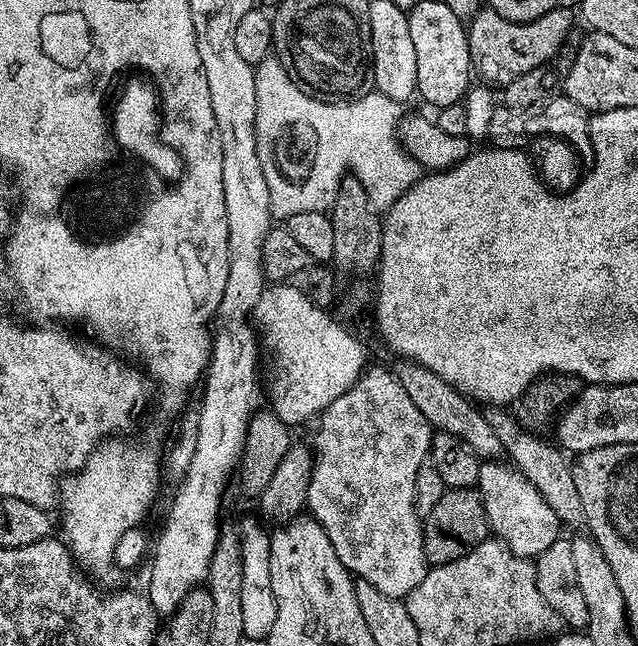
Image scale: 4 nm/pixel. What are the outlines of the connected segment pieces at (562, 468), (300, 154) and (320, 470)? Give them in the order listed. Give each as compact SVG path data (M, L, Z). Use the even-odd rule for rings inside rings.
M490 406L485 409L485 416L490 426L497 435L501 449L505 452L507 459L519 469L525 478L535 489L542 494L547 505L554 510L563 525L580 526L584 521L582 500L575 489L574 476L571 463L566 462L567 455L551 441L546 442L541 435L529 432L517 422L515 415L507 409Z
M270 54L261 64L255 65L254 94L256 95L256 145L258 162L266 176L270 190L270 206L276 218L287 218L307 212L328 212L336 203L336 195L345 183L348 168L364 187L373 208L387 210L410 186L414 186L422 175L421 165L401 147L398 129L402 119L401 101L386 98L375 90L361 100L329 102L317 100L303 92L286 74L279 59Z
M369 367L363 376L356 379L354 386L350 390L346 390L346 394L342 394L342 398L334 398L334 402L330 402L330 406L326 406L320 415L315 417L315 424L316 429L312 432L312 444L310 443L311 451L315 453L315 456L312 476L308 479L307 511L312 519L318 521L322 526L322 530L326 530L326 538L330 538L338 558L353 577L370 582L370 586L382 590L382 594L387 596L406 598L414 590L414 586L418 586L418 582L422 582L422 578L428 573L430 567L428 559L424 556L424 525L422 517L416 513L414 482L418 482L418 466L426 463L432 450L434 435L432 424L426 420L426 414L422 414L422 410L418 410L418 406L414 406L410 394L406 394L406 390L402 390L402 386L396 381L396 377L391 371L383 372L380 368L372 367Z

